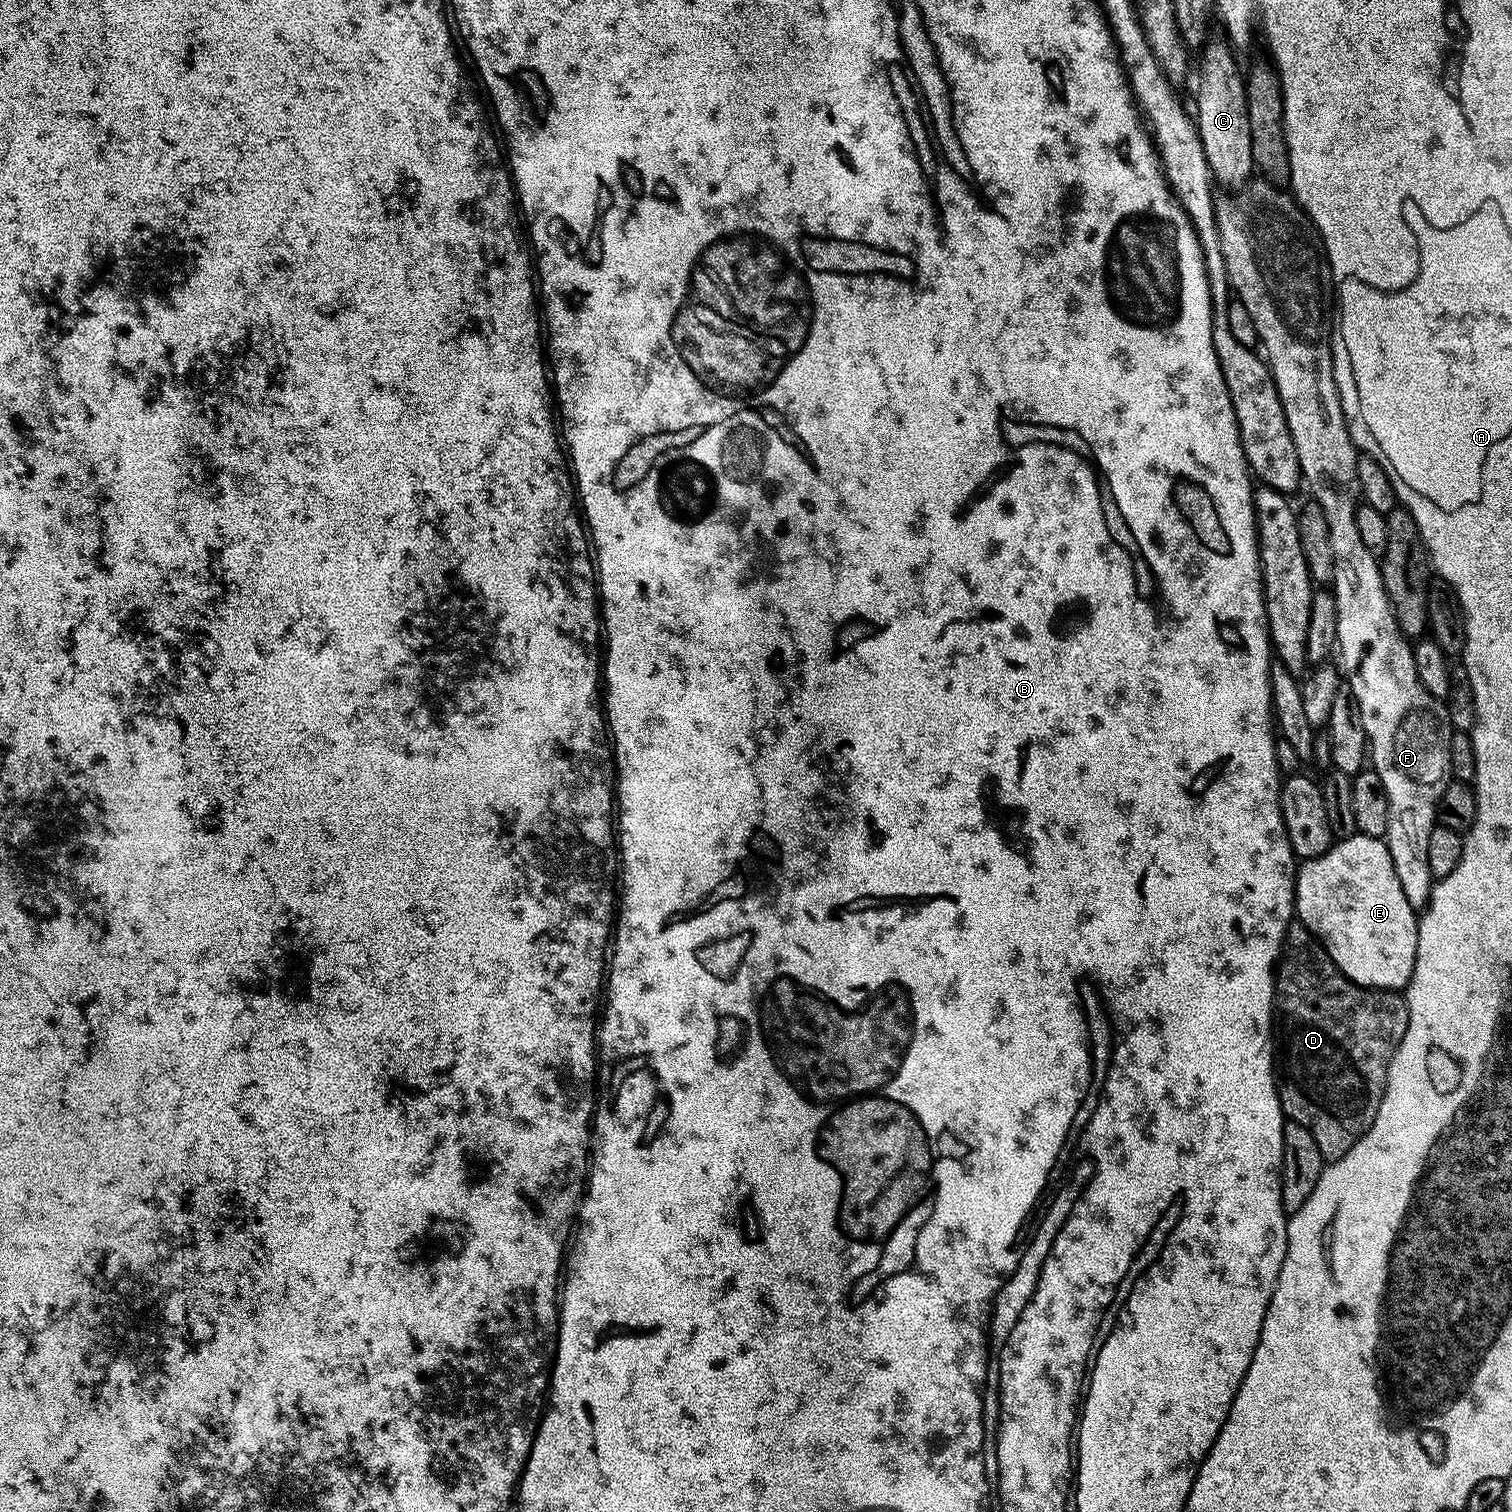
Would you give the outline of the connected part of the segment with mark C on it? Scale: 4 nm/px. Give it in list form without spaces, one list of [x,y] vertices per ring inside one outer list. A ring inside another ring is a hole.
[[[1224,38],[1209,39],[1204,45],[1199,53],[1200,85],[1196,88],[1196,112],[1194,108],[1196,133],[1206,154],[1208,169],[1212,171],[1215,183],[1225,184],[1228,190],[1239,189],[1254,176],[1246,76],[1242,68],[1240,72],[1235,54],[1233,45]]]

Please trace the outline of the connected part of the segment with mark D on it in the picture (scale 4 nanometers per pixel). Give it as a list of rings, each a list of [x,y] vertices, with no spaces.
[[[1293,922],[1288,925],[1288,935],[1284,938],[1282,949],[1283,959],[1279,961],[1274,973],[1276,982],[1276,999],[1274,1001],[1274,1071],[1276,1074],[1276,1093],[1280,1099],[1280,1108],[1288,1120],[1298,1122],[1298,1126],[1306,1126],[1310,1134],[1314,1134],[1314,1142],[1318,1142],[1318,1150],[1322,1150],[1325,1161],[1331,1162],[1342,1158],[1368,1132],[1378,1114],[1378,1106],[1384,1097],[1386,1082],[1388,1081],[1388,1067],[1402,1042],[1408,1029],[1408,1001],[1399,991],[1381,990],[1379,988],[1363,988],[1350,982],[1340,973],[1338,966],[1334,966],[1320,941],[1308,931],[1305,924]]]

